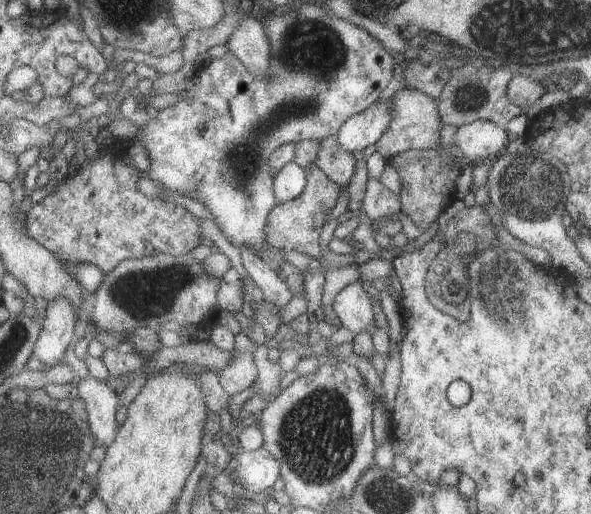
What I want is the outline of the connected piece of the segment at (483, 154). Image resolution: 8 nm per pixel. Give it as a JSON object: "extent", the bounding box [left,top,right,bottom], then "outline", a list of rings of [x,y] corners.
{"extent":[453,120,512,165],"outline":[[[475,120],[457,127],[453,144],[460,149],[460,153],[471,159],[475,165],[481,161],[488,161],[504,152],[512,140],[506,128],[487,120]]]}

